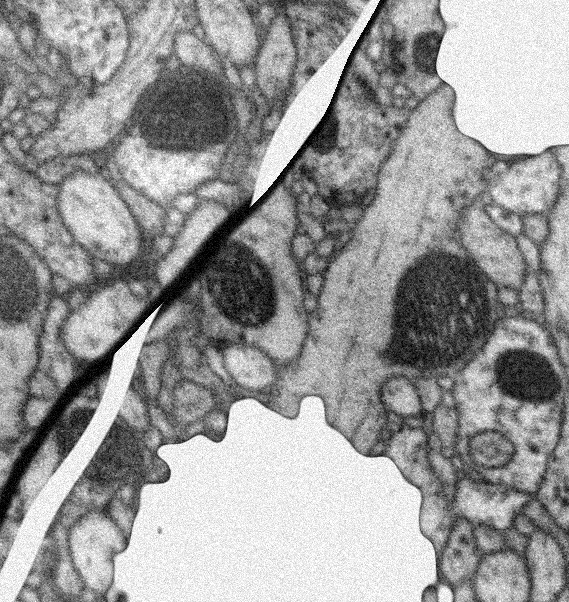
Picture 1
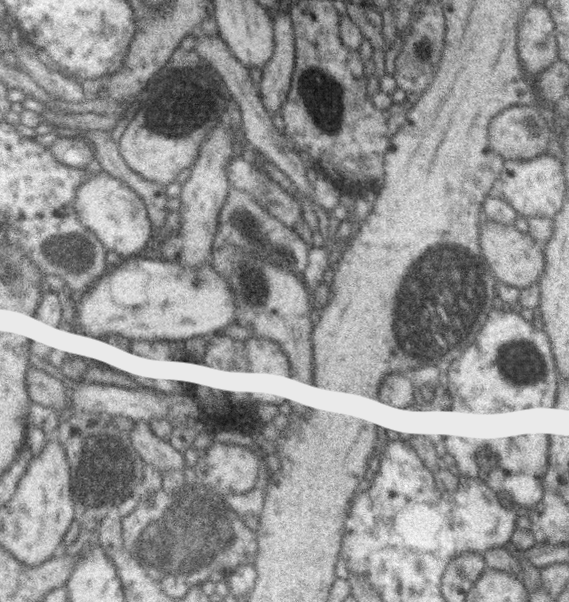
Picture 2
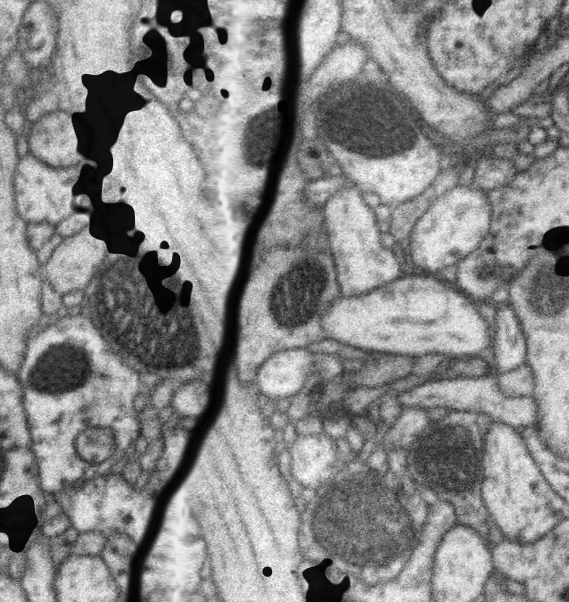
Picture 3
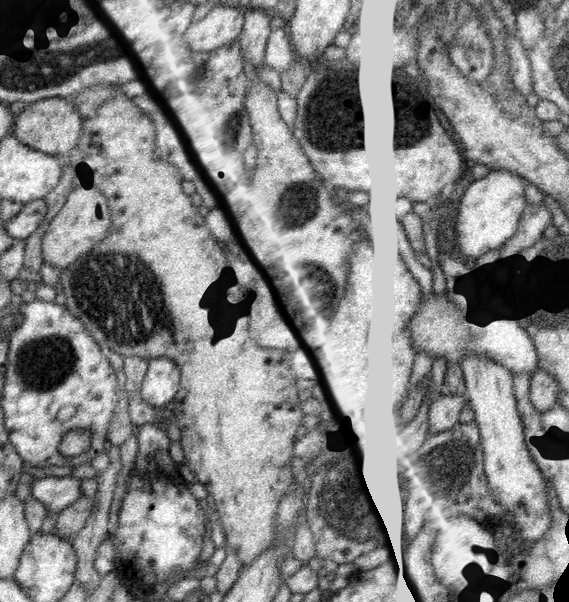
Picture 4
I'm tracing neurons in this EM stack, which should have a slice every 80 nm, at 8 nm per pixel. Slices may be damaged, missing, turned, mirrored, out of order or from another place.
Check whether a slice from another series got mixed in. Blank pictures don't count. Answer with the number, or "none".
none

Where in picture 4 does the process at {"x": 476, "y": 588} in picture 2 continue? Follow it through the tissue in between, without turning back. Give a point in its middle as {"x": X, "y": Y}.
{"x": 45, "y": 571}

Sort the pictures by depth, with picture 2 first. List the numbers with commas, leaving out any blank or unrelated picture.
2, 3, 1, 4

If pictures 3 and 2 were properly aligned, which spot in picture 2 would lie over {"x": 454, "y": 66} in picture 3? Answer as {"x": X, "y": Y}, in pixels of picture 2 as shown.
{"x": 108, "y": 49}

